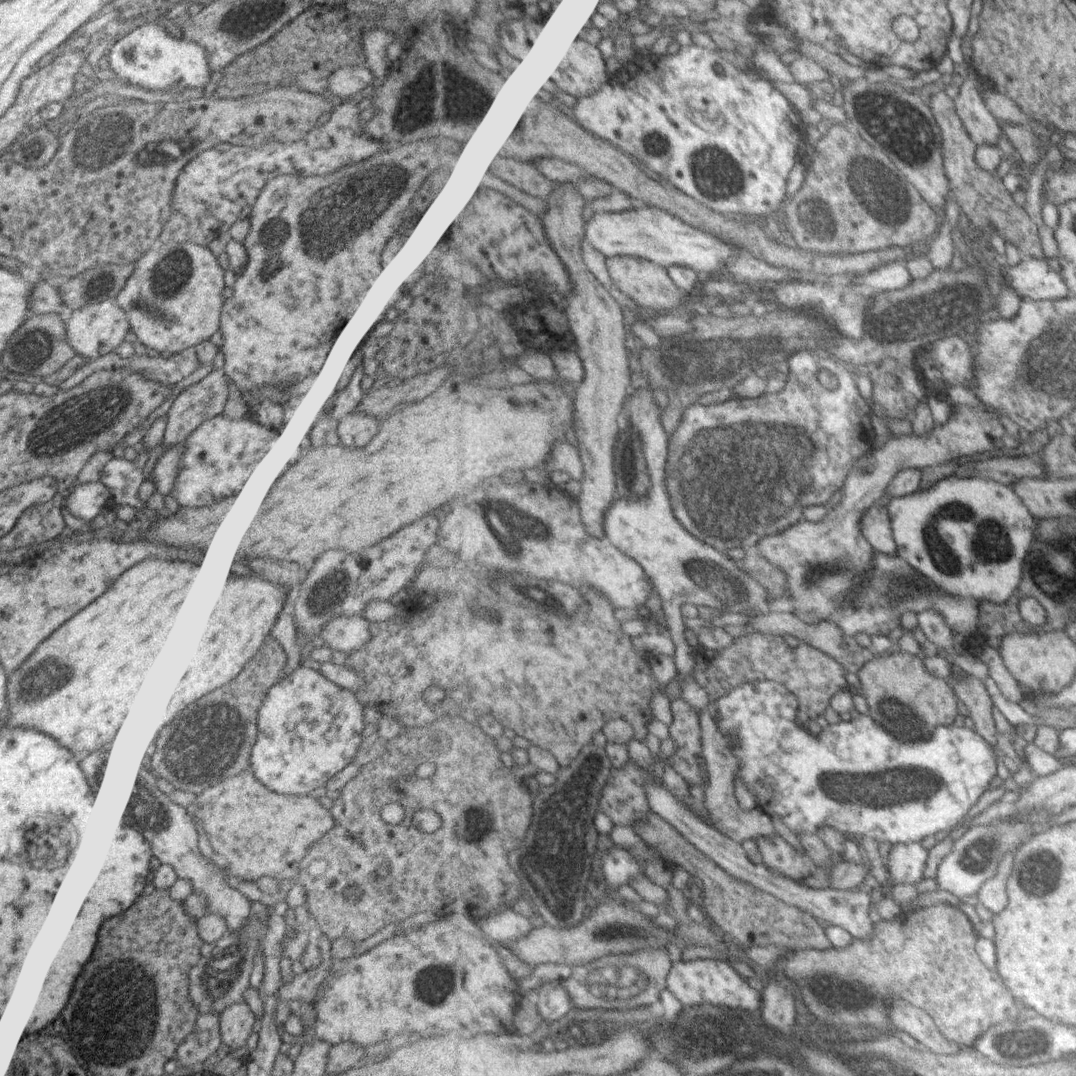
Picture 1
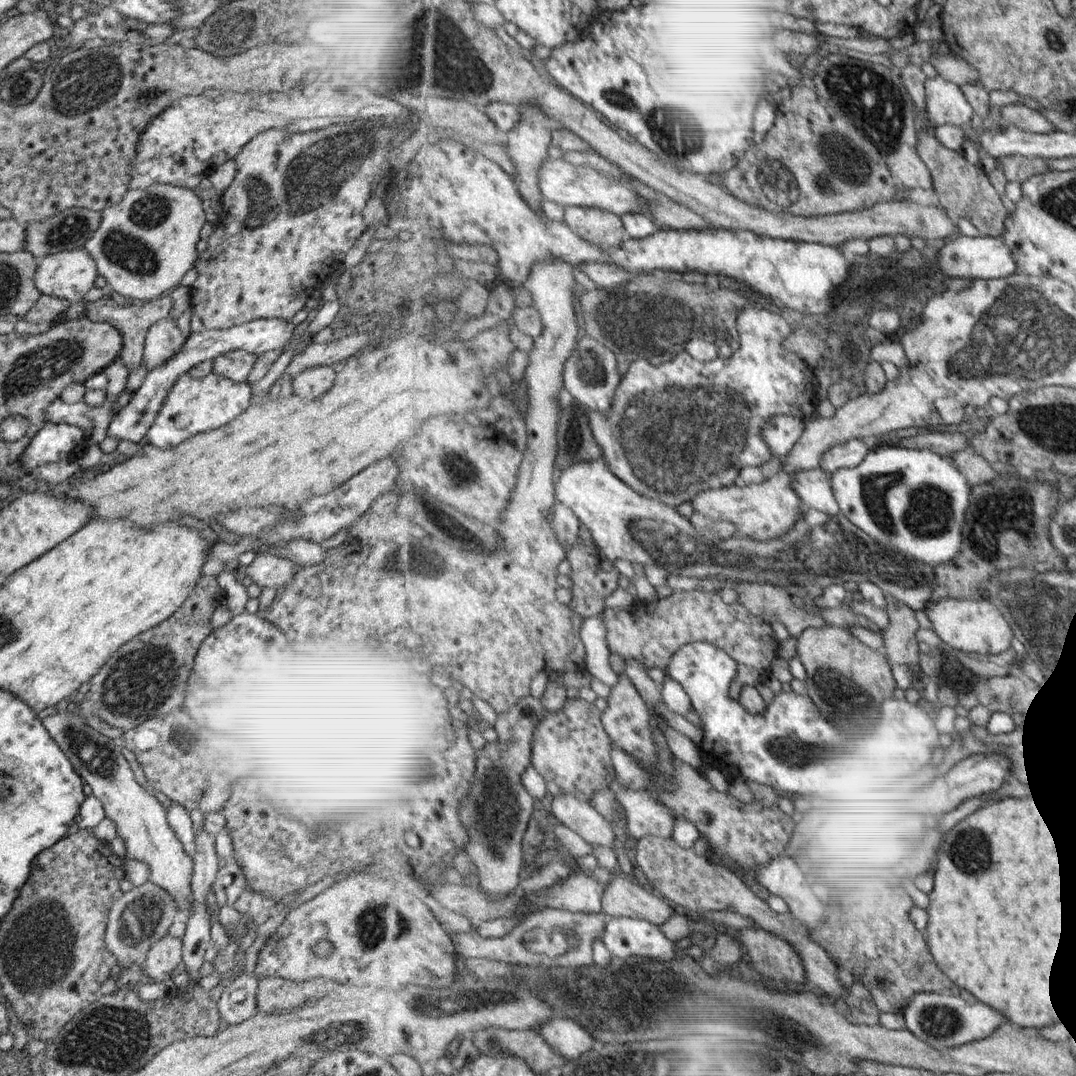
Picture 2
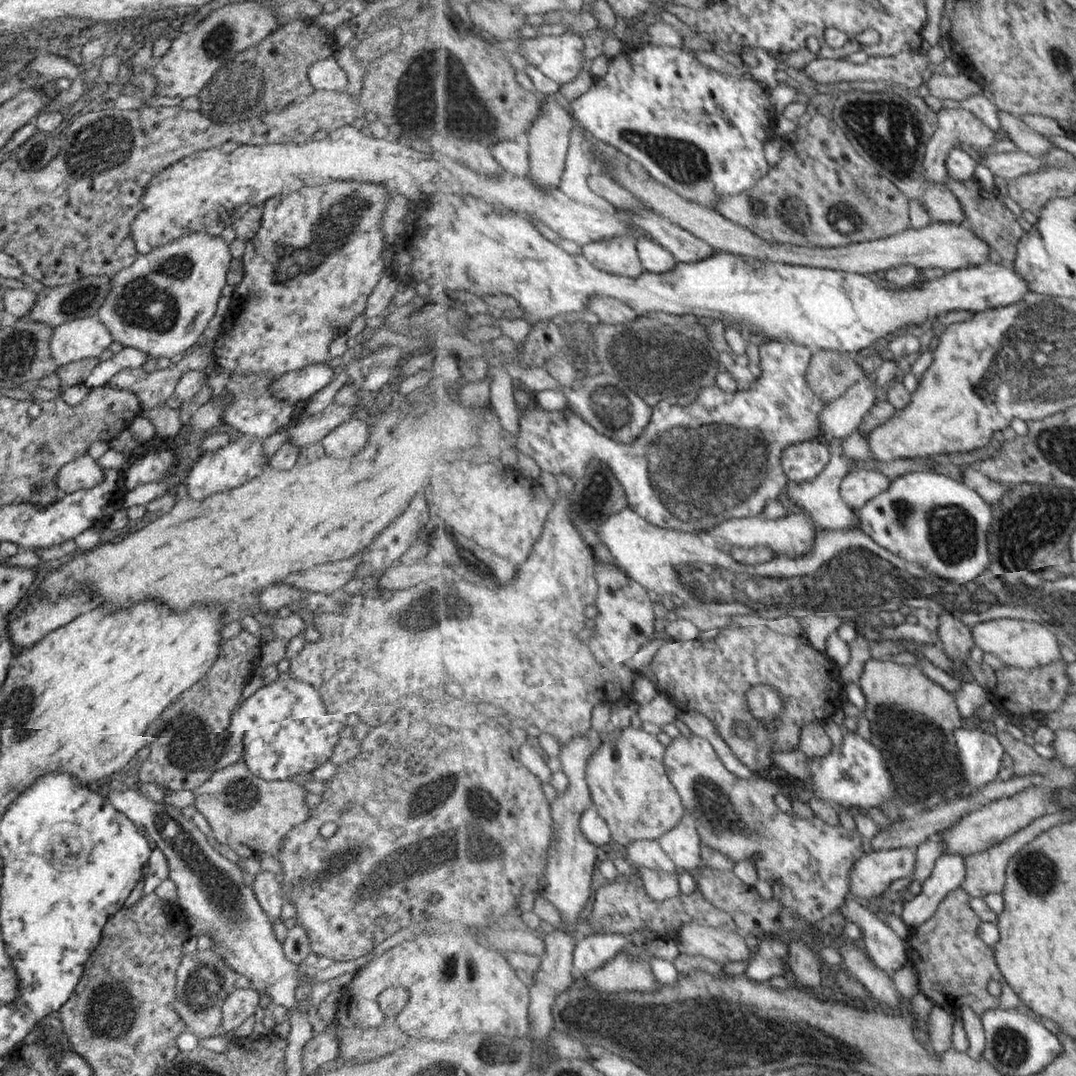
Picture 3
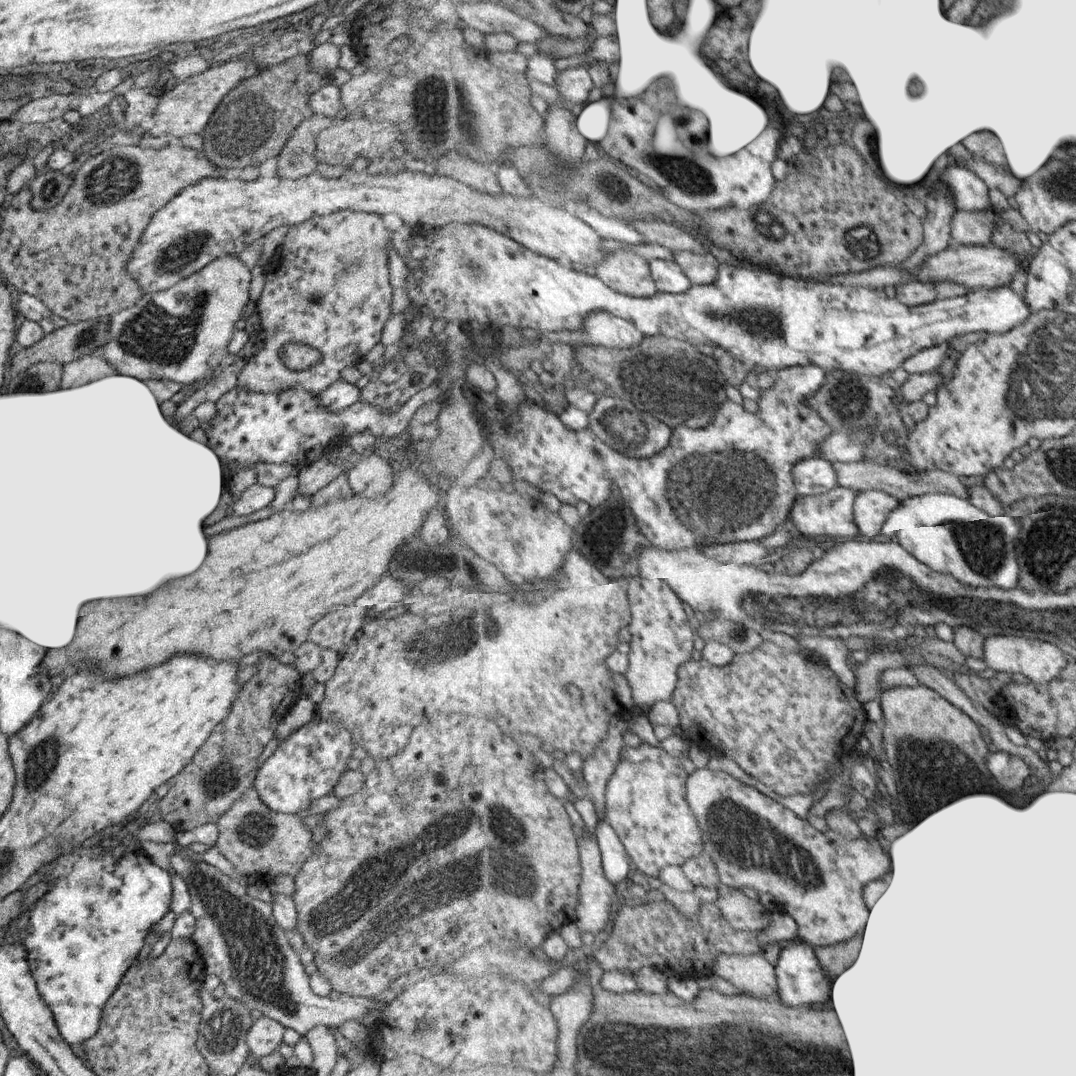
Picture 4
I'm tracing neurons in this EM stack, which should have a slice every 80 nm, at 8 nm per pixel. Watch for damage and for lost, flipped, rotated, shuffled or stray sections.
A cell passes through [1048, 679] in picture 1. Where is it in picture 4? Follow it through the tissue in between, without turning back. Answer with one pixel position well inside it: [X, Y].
[1042, 662]

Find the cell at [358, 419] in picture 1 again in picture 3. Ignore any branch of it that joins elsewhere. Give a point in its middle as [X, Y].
[344, 443]

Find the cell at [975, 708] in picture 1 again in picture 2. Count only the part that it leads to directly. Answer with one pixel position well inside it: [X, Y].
[901, 647]

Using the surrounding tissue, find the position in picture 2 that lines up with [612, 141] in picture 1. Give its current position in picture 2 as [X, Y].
[575, 94]

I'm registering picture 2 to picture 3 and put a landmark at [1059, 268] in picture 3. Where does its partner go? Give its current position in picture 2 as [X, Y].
[1038, 249]

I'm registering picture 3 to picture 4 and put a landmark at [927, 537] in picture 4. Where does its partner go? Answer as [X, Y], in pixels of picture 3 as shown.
[890, 519]

